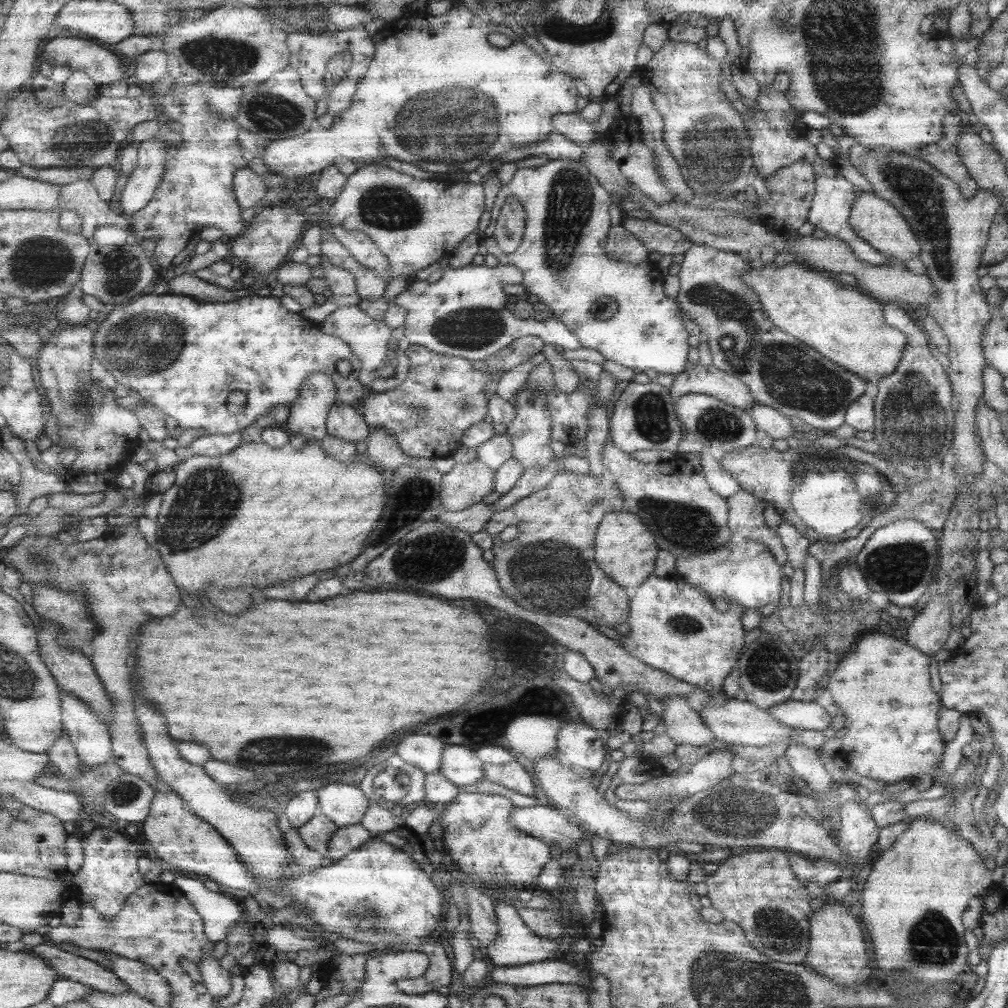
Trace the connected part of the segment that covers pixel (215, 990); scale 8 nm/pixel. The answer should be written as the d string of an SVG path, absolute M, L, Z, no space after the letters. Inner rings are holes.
M208 950L199 964L202 982L207 988L207 992L214 998L225 998L231 994L231 974L222 963L221 959L213 957L212 950Z

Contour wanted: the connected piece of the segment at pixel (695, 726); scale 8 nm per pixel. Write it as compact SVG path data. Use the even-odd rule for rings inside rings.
M680 696L662 700L661 719L666 734L673 744L705 746L714 741L712 732L703 726L699 715L689 709L689 703Z

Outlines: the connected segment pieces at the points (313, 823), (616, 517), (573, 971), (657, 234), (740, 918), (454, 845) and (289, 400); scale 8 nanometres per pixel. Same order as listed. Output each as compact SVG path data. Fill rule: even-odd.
M316 814L307 824L300 826L298 831L309 848L320 852L325 859L325 866L334 863L329 856L329 847L333 835L340 829L330 818Z
M607 512L595 532L594 563L613 583L631 590L643 583L654 571L654 560L659 549L649 529L631 512Z
M549 960L516 967L494 966L490 976L492 982L499 984L530 987L544 984L575 984L579 982L582 972L562 960Z
M625 215L621 226L650 252L660 252L663 256L685 253L692 244L673 228L657 224L651 220L637 219Z
M763 849L730 856L717 863L719 868L705 875L704 884L710 906L718 910L724 920L737 924L744 930L747 942L757 949L765 958L785 964L801 964L808 949L809 919L812 910L809 909L809 897L806 886L795 879L790 870L787 853L777 849Z
M462 792L445 809L424 803L407 813L406 826L418 836L426 835L433 822L439 820L444 832L446 863L461 882L498 884L500 891L521 883L531 886L543 866L551 861L549 844L512 825L509 818L513 806L509 797L490 793Z
M162 294L162 295L143 295L141 298L134 299L127 305L117 305L109 314L106 319L101 322L96 333L95 345L95 359L99 360L103 364L104 368L109 370L115 380L116 384L125 384L129 386L133 391L136 391L141 395L147 402L153 404L155 407L163 411L167 416L171 416L178 423L177 426L187 429L201 428L205 430L205 435L210 434L233 434L239 432L247 426L251 426L255 420L263 418L263 416L273 416L275 408L281 408L281 406L288 406L290 412L292 406L297 402L299 396L301 396L302 388L305 385L305 381L309 379L309 376L326 377L332 384L332 391L334 395L331 397L334 399L334 404L331 409L336 406L354 406L354 408L361 409L363 406L363 400L372 394L372 390L367 386L359 382L360 372L356 368L355 371L350 372L348 376L343 377L337 371L337 362L339 360L348 360L350 364L357 365L359 357L355 356L353 349L347 344L341 337L336 337L326 333L321 327L320 323L315 321L307 320L300 312L294 313L285 306L279 297L272 295L259 296L252 294L249 297L245 297L235 302L219 302L219 304L213 304L213 302L197 302L199 299L193 300L194 297L187 295L173 295L173 294ZM233 392L245 392L247 395L247 406L241 414L231 414L227 410L227 398L233 394Z

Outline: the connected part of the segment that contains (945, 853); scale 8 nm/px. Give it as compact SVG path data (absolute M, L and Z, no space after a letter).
M929 817L909 820L907 828L871 864L871 871L861 885L856 908L871 938L877 968L889 974L893 970L903 970L909 972L911 978L928 985L955 984L957 975L966 970L968 950L963 941L962 912L973 897L979 897L991 883L999 880L1001 874L999 870L994 873L987 870L972 845L957 831L954 833L946 827L947 824Z

